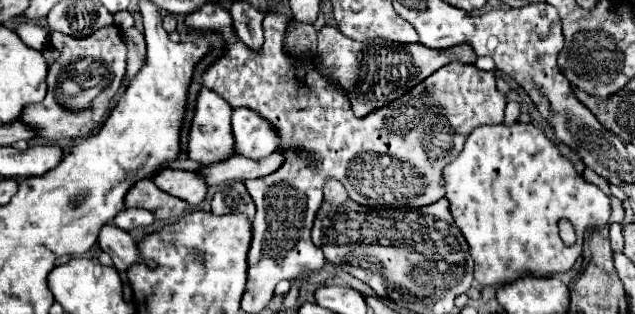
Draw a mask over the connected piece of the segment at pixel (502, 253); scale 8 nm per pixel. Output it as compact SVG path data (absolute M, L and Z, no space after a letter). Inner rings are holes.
M515 121L511 125L487 125L487 127L477 127L469 137L467 137L467 143L463 147L463 151L459 153L459 157L455 157L447 169L443 169L443 181L445 181L445 199L449 201L449 211L455 219L455 225L459 225L463 237L467 239L467 245L469 245L469 251L471 251L471 257L473 257L473 263L475 263L475 279L485 285L485 287L497 287L497 285L507 285L507 283L513 283L515 279L519 277L525 277L525 275L533 275L533 277L553 277L553 275L559 275L559 273L567 273L573 263L577 261L577 257L581 255L583 251L583 243L585 243L585 229L589 227L603 227L607 221L609 221L609 213L611 213L611 207L609 207L609 197L593 183L587 183L583 179L581 173L575 171L575 165L563 157L559 153L559 147L545 137L545 133L531 125L531 123L521 123L521 121ZM561 219L567 219L575 229L577 233L577 241L573 247L567 247L563 245L559 233L557 233L557 221Z

